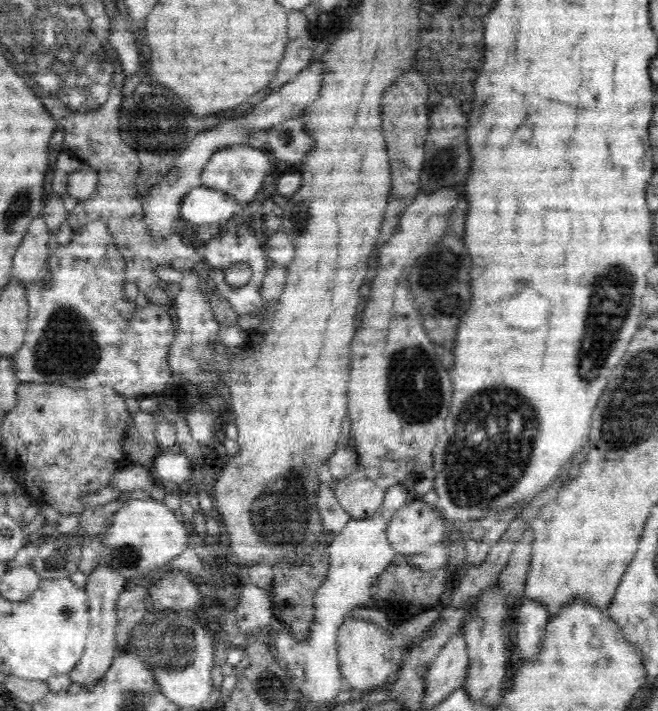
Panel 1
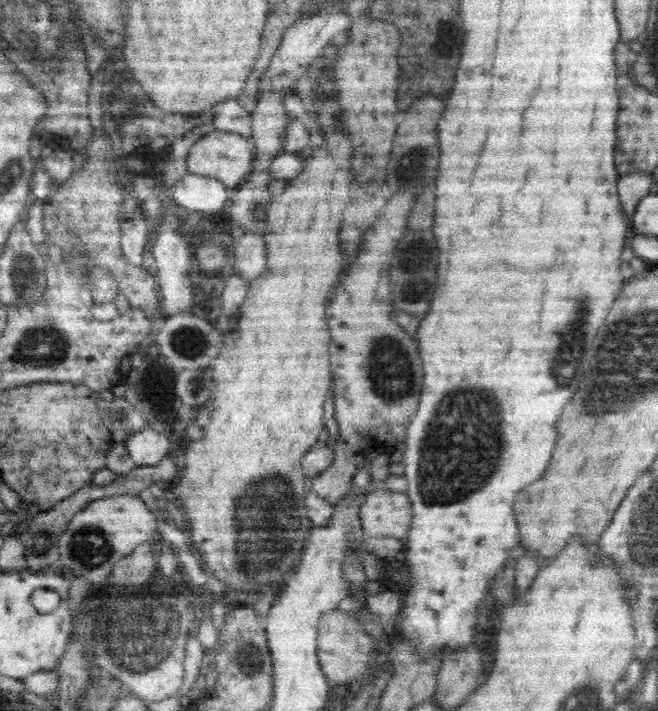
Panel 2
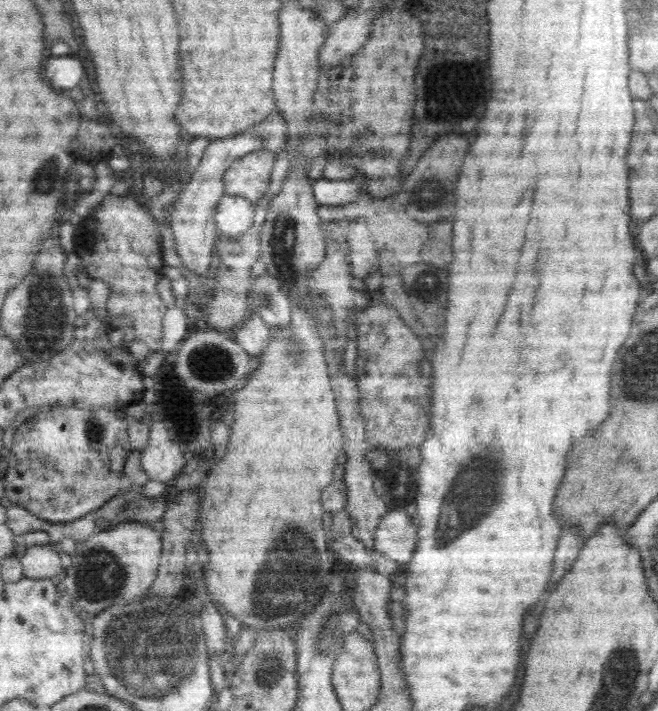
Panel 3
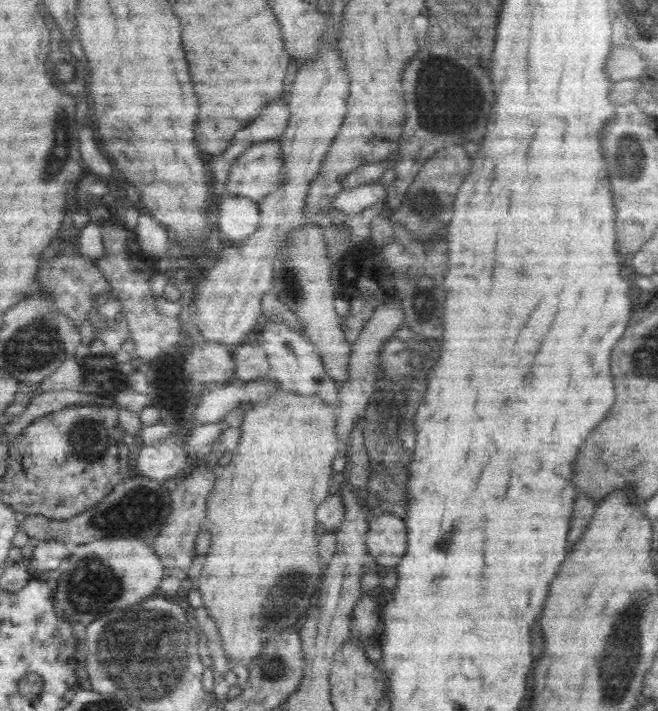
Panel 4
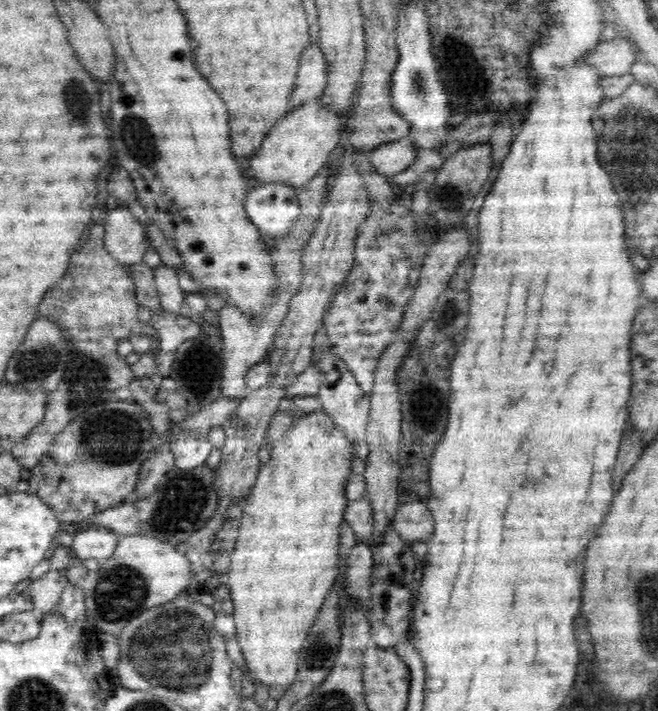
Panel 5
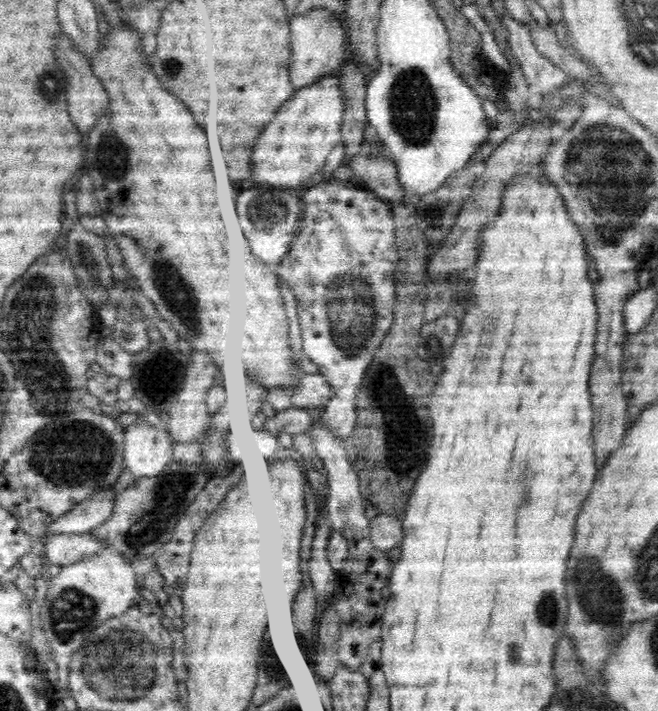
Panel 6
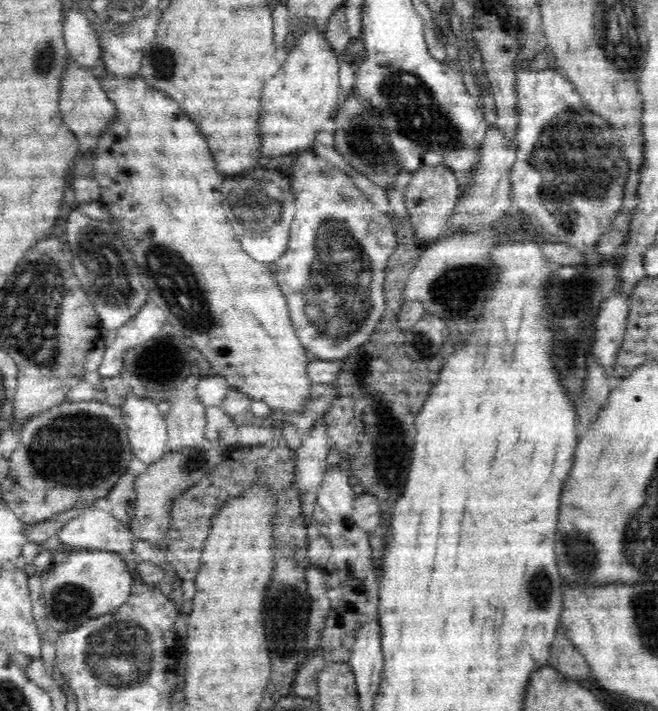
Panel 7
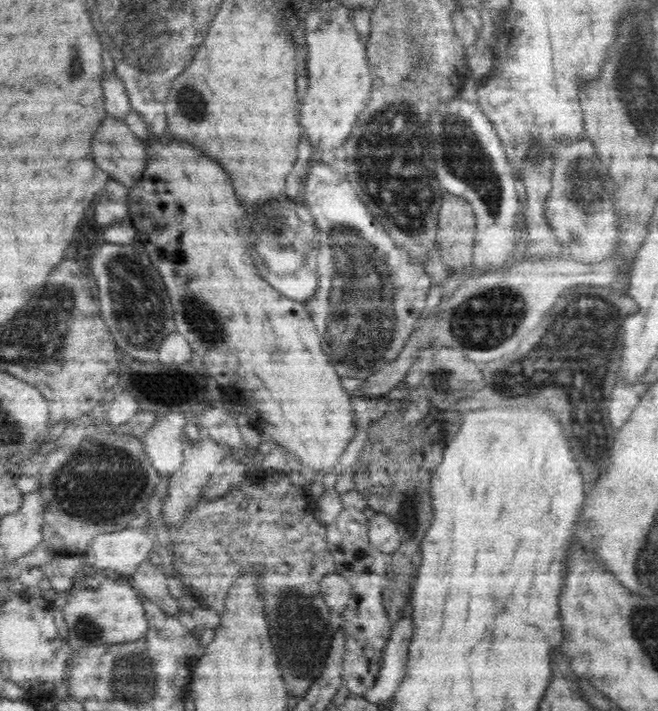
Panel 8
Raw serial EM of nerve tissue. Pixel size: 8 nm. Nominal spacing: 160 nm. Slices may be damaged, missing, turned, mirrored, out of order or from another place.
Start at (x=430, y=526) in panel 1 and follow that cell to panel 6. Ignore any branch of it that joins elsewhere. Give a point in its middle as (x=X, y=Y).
(x=386, y=533)

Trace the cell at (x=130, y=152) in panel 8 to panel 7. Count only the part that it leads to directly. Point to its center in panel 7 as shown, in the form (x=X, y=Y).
(x=85, y=106)

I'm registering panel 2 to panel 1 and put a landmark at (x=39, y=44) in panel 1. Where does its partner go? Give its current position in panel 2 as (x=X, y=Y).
(x=14, y=28)

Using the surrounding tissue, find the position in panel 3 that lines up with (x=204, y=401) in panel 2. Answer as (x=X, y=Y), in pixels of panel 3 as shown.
(x=226, y=419)

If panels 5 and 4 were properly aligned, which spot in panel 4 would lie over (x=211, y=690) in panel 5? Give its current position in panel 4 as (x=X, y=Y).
(x=174, y=698)

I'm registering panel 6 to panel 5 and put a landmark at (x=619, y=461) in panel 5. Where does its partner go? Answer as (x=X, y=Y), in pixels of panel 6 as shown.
(x=592, y=480)

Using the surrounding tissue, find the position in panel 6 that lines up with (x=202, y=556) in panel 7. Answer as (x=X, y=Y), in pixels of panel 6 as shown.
(x=196, y=574)

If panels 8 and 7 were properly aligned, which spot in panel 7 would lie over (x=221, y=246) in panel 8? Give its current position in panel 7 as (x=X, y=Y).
(x=197, y=224)

